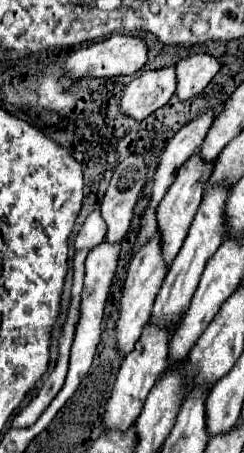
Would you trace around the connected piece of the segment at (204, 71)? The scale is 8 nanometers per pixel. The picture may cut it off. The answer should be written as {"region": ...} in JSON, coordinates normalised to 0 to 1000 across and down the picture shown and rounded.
{"region":[[[783,119],[725,137],[725,212],[775,221],[832,203],[865,172],[898,159],[906,141],[865,119]]]}

